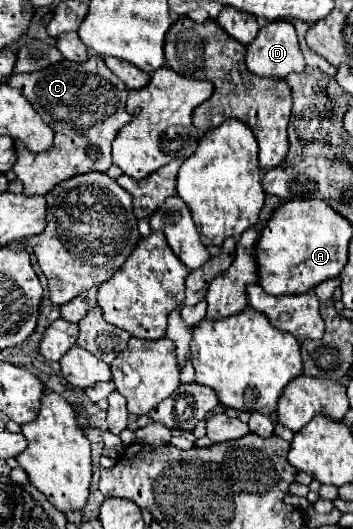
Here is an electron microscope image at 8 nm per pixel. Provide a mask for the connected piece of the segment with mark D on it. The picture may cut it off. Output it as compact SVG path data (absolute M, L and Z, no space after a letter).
M268 22L246 50L246 66L258 76L286 78L290 72L304 72L306 68L292 22Z

